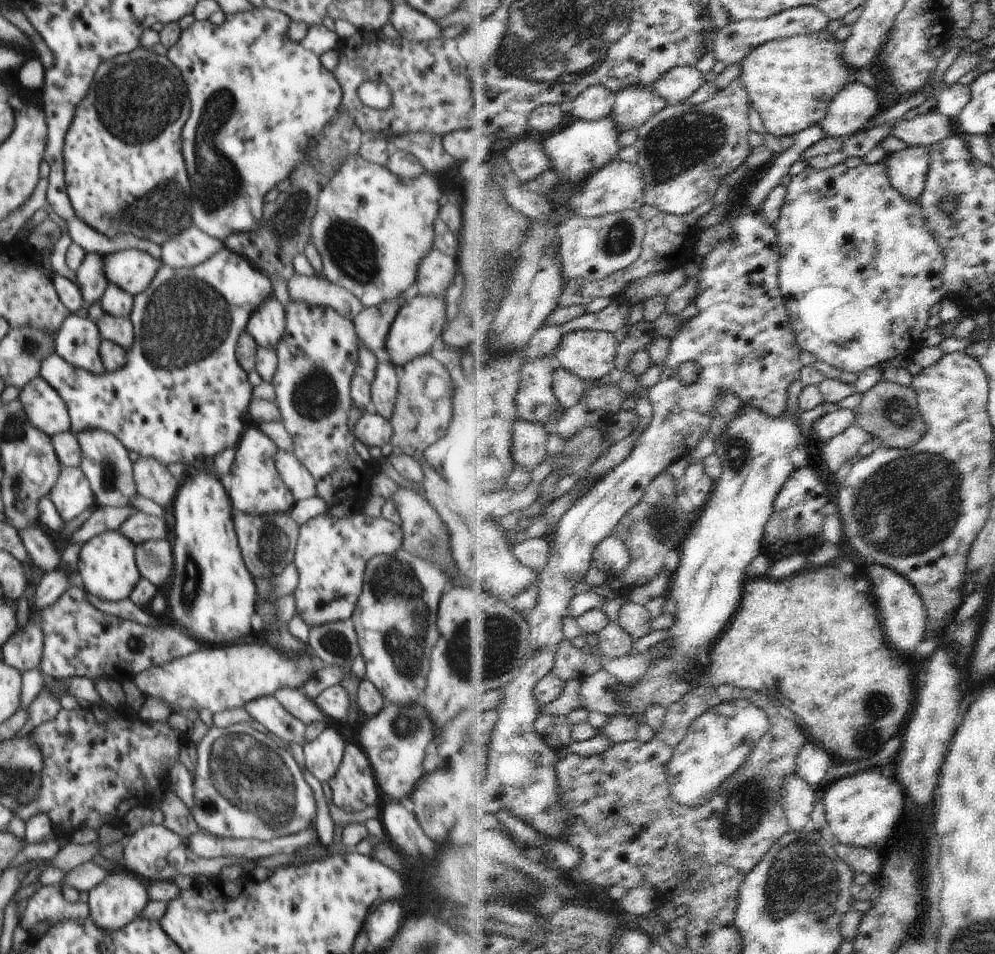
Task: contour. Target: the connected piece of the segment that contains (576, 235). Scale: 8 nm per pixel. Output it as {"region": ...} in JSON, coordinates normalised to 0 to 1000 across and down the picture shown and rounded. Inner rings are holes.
{"region":[[[630,220],[603,227],[567,229],[563,235],[565,245],[564,266],[567,275],[567,291],[570,298],[579,294],[602,295],[610,292],[625,282],[633,281],[646,265],[650,247],[650,227],[641,220]]]}

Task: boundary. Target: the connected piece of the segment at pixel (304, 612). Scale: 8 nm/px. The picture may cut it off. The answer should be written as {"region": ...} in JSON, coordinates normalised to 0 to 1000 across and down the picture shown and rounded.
{"region":[[[356,537],[342,543],[331,539],[313,543],[308,549],[302,550],[302,562],[297,569],[294,590],[299,597],[301,609],[294,621],[296,644],[299,644],[312,657],[353,649],[366,614],[366,599],[370,588],[380,582],[394,583],[404,574],[403,551],[386,542],[374,543],[365,537]]]}

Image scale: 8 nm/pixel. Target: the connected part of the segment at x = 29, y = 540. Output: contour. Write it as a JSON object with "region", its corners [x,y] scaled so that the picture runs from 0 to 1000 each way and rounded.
{"region":[[[41,550],[30,551],[28,556],[20,556],[19,562],[31,587],[43,602],[56,597],[61,587],[61,579],[54,573],[50,562],[42,556]]]}

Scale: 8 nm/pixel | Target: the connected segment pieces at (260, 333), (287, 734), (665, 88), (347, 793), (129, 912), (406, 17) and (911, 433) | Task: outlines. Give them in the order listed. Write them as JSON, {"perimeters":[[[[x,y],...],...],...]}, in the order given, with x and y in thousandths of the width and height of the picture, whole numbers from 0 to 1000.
{"perimeters":[[[[276,310],[267,312],[249,335],[247,348],[263,365],[277,367],[279,358],[287,350],[287,327]]],[[[274,730],[257,732],[244,741],[257,757],[261,757],[275,771],[287,778],[297,778],[302,781],[308,779],[308,759],[293,751]]],[[[690,69],[674,73],[657,89],[659,96],[671,103],[674,110],[684,110],[691,108],[693,101],[697,101],[714,83],[702,71]]],[[[348,780],[344,801],[330,822],[335,842],[347,851],[366,849],[380,841],[380,823],[373,799],[358,780]]],[[[109,914],[107,920],[94,933],[89,935],[89,961],[92,962],[92,966],[96,971],[101,971],[103,975],[107,975],[109,979],[129,971],[133,964],[142,959],[145,950],[151,944],[151,941],[149,941],[149,927],[150,925],[139,920],[133,914]]],[[[408,2],[395,6],[391,23],[404,40],[408,39],[411,43],[441,41],[445,38],[436,20]]],[[[887,398],[866,416],[861,429],[859,444],[867,447],[868,451],[878,455],[879,459],[886,459],[894,470],[917,470],[929,459],[929,455],[933,455],[933,444],[924,434],[923,410],[918,404],[911,406]]]]}

